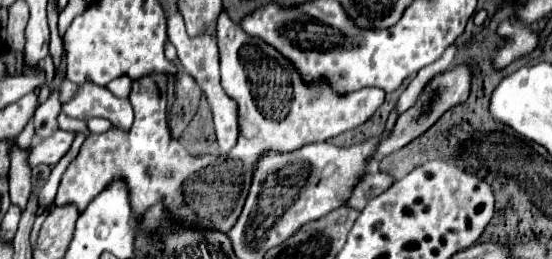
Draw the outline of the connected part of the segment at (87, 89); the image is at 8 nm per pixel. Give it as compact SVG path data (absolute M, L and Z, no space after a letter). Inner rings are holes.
M83 81L81 85L77 85L77 93L71 101L63 103L62 111L75 119L105 117L123 131L127 131L133 125L131 103L117 99L107 87L101 87L93 81Z

